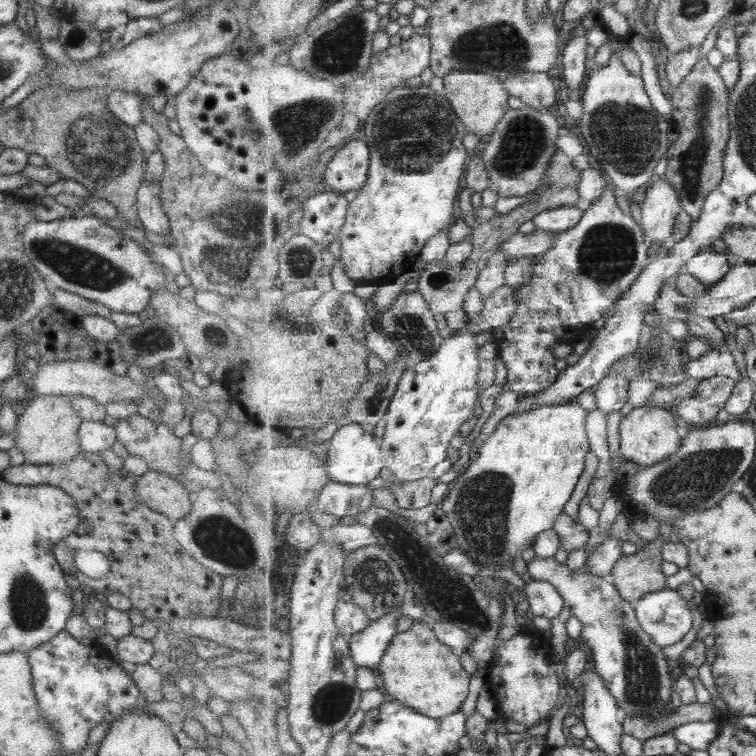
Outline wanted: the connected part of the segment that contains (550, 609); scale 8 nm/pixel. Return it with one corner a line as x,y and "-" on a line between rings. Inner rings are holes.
531,578
523,589
530,610
537,616
553,620
567,607
566,600
559,594
558,588
549,581

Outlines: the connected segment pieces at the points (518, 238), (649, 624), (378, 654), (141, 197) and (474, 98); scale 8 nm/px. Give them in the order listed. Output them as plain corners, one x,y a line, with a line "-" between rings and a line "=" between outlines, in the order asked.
536,230
529,234
518,233
513,235
505,245
499,249
509,260
518,258
521,262
524,259
532,259
537,255
545,253
553,246
553,233
=
677,589
650,592
634,603
638,621
660,647
679,644
693,628
687,599
=
400,606
394,611
372,623
363,631
354,635
346,635
351,647
351,657
358,668
377,670
383,656
397,634
397,618
403,615
=
159,180
141,181
139,189
135,192
136,215
141,221
142,229
155,232
167,238
169,233
169,222
159,201
=
455,69
443,78
444,94
451,101
468,132
479,137
495,132
501,119
509,112
509,95
504,82
487,73
471,73

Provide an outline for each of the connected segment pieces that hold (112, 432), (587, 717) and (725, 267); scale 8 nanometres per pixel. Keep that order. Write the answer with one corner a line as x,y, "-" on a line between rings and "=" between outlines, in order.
82,420
77,436
83,451
101,454
116,441
116,430
102,421
=
589,668
581,677
584,684
584,701
582,703
582,723
588,730
588,736
596,743
597,748
604,750
610,755
624,755
622,743
624,736
624,724
622,722
622,713
618,702
605,686
603,677
599,676
596,668
=
703,248
703,252
691,258
685,266
685,272
692,274
708,287
718,283
731,269
726,253
717,254
712,248

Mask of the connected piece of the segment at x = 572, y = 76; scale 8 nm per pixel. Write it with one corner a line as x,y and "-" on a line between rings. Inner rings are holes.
586,34
567,41
567,44
563,46
562,65
564,71
561,78
564,78
568,84
568,93
571,90
577,90
579,84
585,80
585,74
587,74
587,68
585,68
587,48
589,48
589,38

